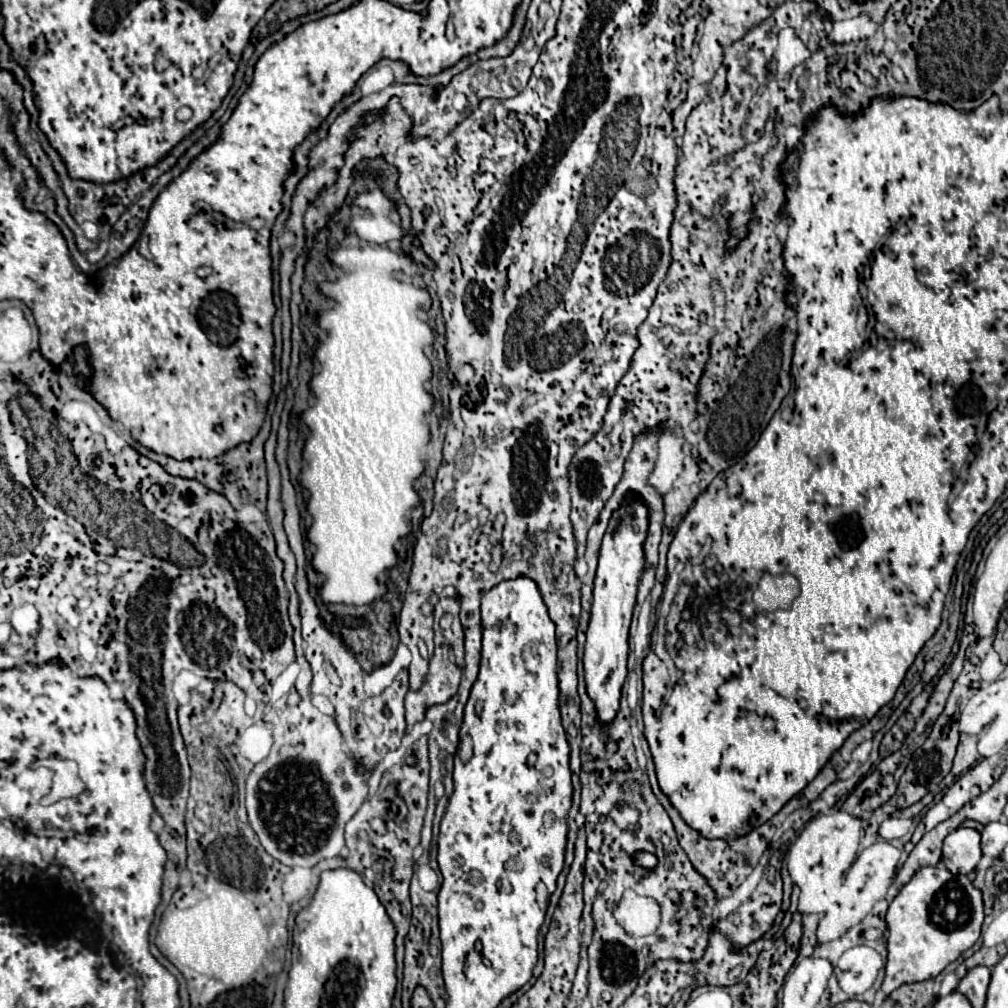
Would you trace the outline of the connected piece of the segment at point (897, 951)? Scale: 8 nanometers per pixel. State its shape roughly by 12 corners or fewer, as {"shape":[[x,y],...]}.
{"shape":[[924,866],[892,900],[882,992],[936,978],[980,938],[982,893],[966,924],[944,916],[954,880]]}

